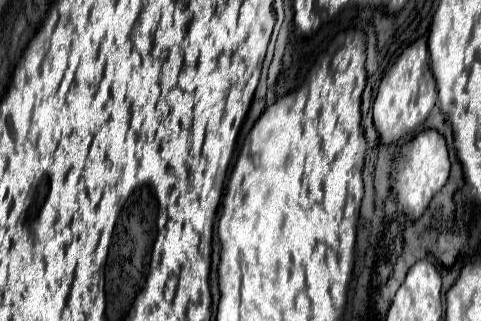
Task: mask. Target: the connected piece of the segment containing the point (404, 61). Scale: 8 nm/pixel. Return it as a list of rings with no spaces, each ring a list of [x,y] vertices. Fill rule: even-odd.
[[[418,38],[400,54],[400,58],[394,62],[394,66],[386,72],[386,76],[380,82],[372,108],[374,126],[380,134],[380,140],[384,144],[394,144],[406,134],[412,134],[420,124],[424,124],[434,104],[436,104],[436,82],[428,64],[428,46],[426,38]]]

